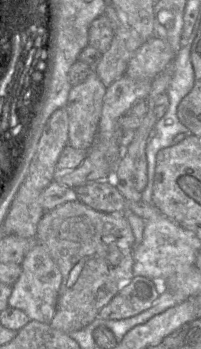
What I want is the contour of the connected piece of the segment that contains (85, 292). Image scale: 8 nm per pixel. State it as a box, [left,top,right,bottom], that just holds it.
[36,200,135,333]

